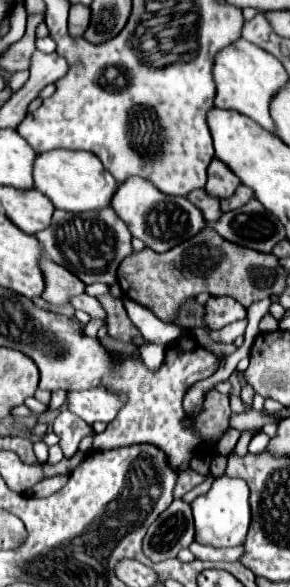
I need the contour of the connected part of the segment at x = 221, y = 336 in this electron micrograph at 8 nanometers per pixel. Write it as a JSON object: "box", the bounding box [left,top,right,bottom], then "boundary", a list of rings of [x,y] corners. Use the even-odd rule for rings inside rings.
{"box":[209,320,246,344],"boundary":[[[238,320],[232,322],[228,326],[224,326],[222,330],[210,331],[209,334],[216,342],[224,342],[224,344],[232,344],[238,336],[242,336],[246,330],[246,320]]]}

